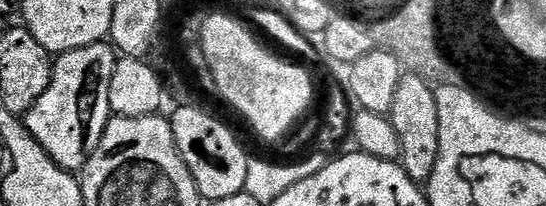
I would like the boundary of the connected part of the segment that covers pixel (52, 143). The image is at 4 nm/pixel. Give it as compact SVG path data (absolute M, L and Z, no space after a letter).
M105 41L57 55L44 96L40 96L34 108L24 116L30 135L41 144L44 152L48 152L50 159L64 170L81 171L104 136L106 125L112 117L108 88L112 88L115 61L115 47Z

